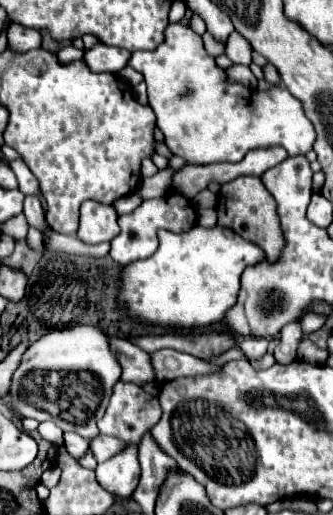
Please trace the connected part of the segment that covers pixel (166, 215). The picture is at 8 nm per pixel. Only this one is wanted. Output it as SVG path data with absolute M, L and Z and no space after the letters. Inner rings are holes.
M169 194L163 198L153 198L153 200L145 200L137 210L133 210L131 214L125 214L119 218L119 236L111 242L111 252L109 256L125 266L133 260L141 260L151 256L157 250L157 230L165 228L171 232L187 232L189 226L189 202L179 196L179 194Z

